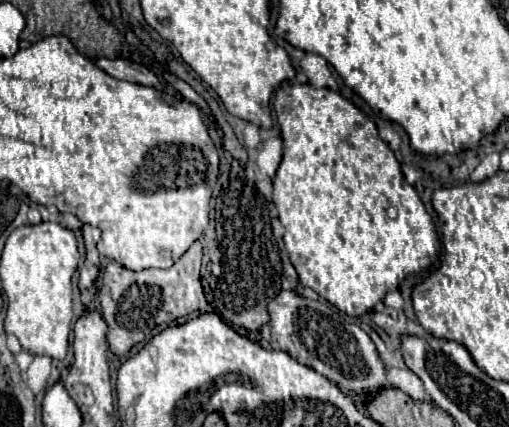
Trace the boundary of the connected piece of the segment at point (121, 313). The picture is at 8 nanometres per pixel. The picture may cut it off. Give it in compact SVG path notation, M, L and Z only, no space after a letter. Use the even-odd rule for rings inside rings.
M194 242L182 258L168 270L146 268L140 272L128 270L118 262L110 262L102 274L100 286L100 306L102 316L108 324L108 344L116 356L124 356L132 350L132 346L144 342L156 324L170 324L178 318L204 312L208 302L202 290L202 276L200 276L200 262L202 262L202 246Z

